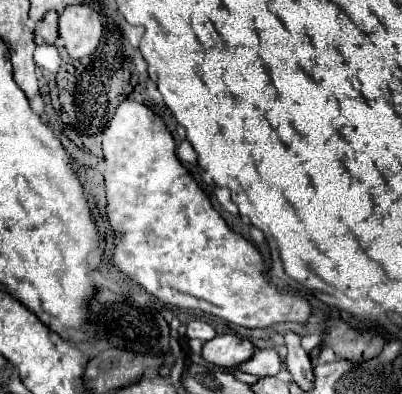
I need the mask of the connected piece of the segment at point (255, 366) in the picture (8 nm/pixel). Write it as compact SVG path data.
M257 350L243 366L237 366L243 372L255 374L255 376L275 376L281 370L281 360L277 352L271 350Z

